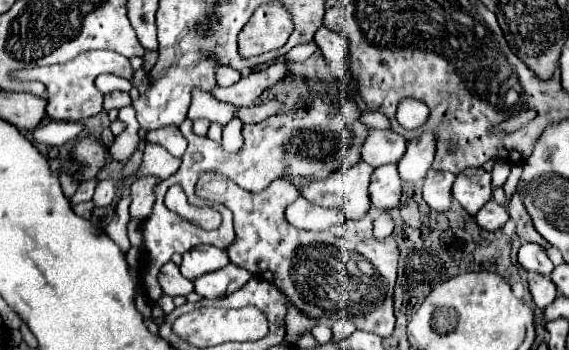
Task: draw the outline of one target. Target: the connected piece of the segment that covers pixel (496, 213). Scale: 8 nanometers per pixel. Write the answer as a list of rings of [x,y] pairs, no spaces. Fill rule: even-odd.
[[[490,199],[478,213],[476,213],[476,223],[486,229],[486,231],[498,231],[504,227],[504,223],[508,221],[508,211],[506,207],[498,205],[494,199]]]

